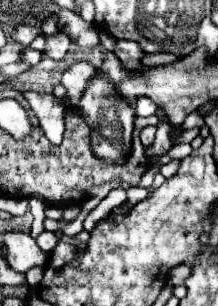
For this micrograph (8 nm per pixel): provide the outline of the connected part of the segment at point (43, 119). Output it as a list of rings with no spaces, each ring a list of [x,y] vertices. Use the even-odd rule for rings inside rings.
[[[18,90],[18,92],[30,102],[32,112],[36,114],[46,138],[52,144],[60,144],[62,134],[64,134],[64,120],[62,120],[64,104],[52,94],[38,94],[34,90]]]

